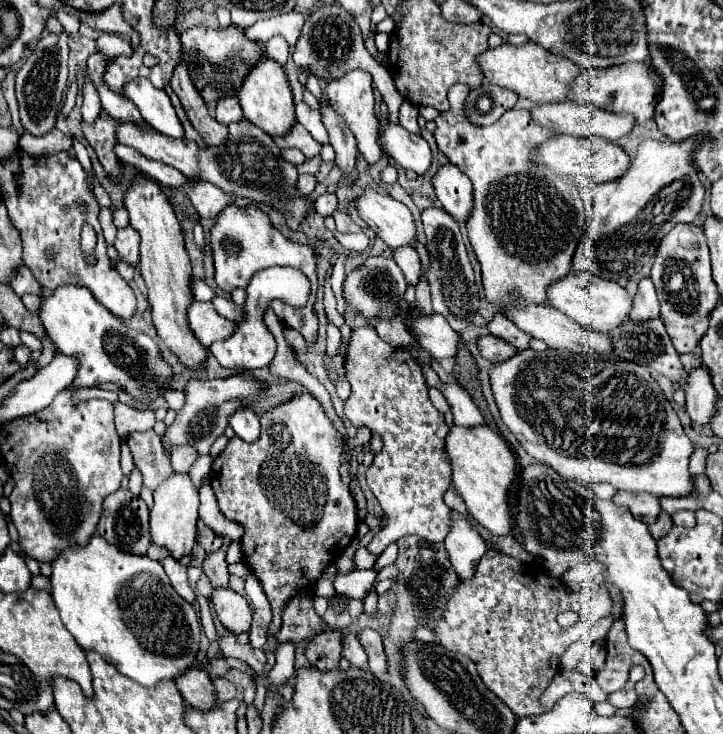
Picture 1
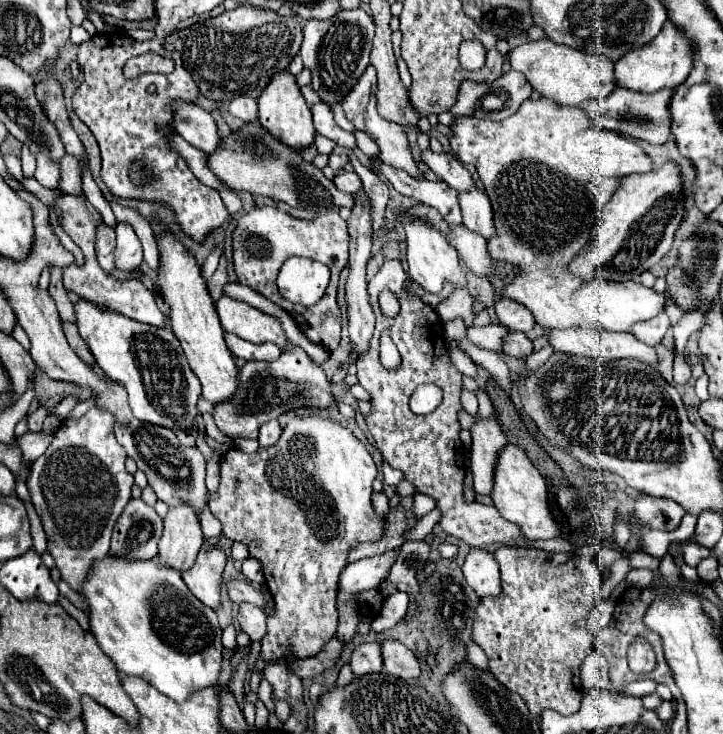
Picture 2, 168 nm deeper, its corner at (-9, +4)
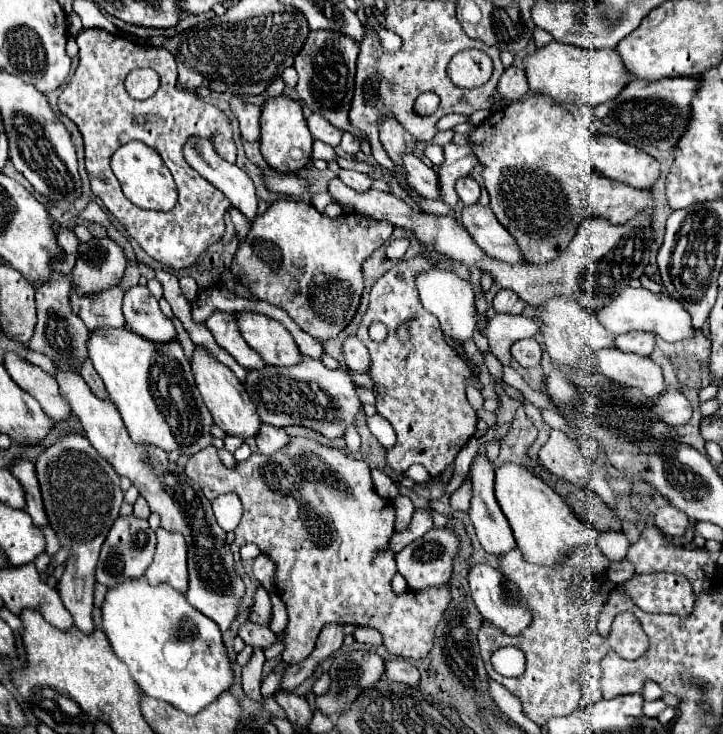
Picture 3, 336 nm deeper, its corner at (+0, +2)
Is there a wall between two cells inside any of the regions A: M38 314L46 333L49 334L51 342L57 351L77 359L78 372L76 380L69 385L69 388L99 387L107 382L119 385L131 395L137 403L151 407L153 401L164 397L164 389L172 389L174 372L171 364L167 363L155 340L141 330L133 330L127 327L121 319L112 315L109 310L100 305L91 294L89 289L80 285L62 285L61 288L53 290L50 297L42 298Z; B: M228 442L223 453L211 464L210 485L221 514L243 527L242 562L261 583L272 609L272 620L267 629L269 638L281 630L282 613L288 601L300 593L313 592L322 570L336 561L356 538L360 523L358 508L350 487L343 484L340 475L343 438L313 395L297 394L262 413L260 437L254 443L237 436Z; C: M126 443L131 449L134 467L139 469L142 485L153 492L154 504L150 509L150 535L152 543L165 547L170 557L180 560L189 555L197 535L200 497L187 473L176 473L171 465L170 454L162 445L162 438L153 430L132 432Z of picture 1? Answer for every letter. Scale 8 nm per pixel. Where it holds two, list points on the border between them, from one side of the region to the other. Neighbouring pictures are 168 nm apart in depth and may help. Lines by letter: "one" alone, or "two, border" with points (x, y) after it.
A: one
B: one
C: two, border (174, 472), (163, 480), (153, 491)

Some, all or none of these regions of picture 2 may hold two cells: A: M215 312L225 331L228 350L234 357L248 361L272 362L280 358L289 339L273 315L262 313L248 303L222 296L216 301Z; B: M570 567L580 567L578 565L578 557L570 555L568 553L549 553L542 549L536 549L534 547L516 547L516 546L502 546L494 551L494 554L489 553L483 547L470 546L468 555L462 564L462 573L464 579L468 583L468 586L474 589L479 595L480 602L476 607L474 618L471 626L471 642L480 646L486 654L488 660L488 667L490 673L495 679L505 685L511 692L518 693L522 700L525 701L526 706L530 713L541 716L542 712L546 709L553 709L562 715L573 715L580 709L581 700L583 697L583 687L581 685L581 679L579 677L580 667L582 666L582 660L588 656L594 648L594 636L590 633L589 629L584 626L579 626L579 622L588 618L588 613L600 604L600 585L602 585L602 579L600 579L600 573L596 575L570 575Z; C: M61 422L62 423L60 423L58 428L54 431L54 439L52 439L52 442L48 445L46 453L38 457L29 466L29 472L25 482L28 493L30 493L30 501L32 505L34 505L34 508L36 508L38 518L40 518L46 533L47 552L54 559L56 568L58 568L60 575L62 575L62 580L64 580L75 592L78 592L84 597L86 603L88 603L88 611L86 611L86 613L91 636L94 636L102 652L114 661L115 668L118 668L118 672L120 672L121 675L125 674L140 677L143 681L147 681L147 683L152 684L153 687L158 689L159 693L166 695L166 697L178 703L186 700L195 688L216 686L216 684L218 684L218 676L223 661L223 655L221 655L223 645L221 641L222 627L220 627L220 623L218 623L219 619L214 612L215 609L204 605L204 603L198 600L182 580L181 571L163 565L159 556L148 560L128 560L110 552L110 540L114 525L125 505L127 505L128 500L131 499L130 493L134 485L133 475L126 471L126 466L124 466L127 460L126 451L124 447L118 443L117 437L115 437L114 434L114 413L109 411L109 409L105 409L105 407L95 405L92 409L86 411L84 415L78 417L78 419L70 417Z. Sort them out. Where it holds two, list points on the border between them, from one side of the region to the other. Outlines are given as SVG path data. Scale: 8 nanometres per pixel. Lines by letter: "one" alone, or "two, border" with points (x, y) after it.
A: two, border (226, 335), (234, 334), (254, 343), (271, 341), (283, 349)
B: two, border (493, 554), (499, 570), (500, 590), (497, 594), (480, 597)
C: two, border (109, 551), (102, 558), (96, 558), (91, 563), (78, 591)

